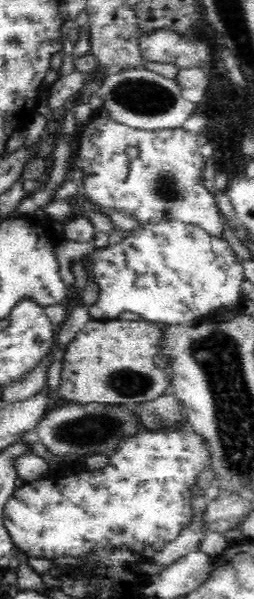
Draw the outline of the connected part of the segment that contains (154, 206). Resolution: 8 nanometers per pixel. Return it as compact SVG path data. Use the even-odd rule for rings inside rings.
M96 110L92 120L79 134L77 157L70 174L84 174L84 192L89 202L102 208L116 208L118 212L128 212L140 222L160 222L177 220L186 228L192 224L205 230L210 236L224 238L224 218L216 199L203 184L204 166L209 159L198 154L198 148L208 143L204 134L190 133L184 128L147 131L130 128L112 118L108 110Z

